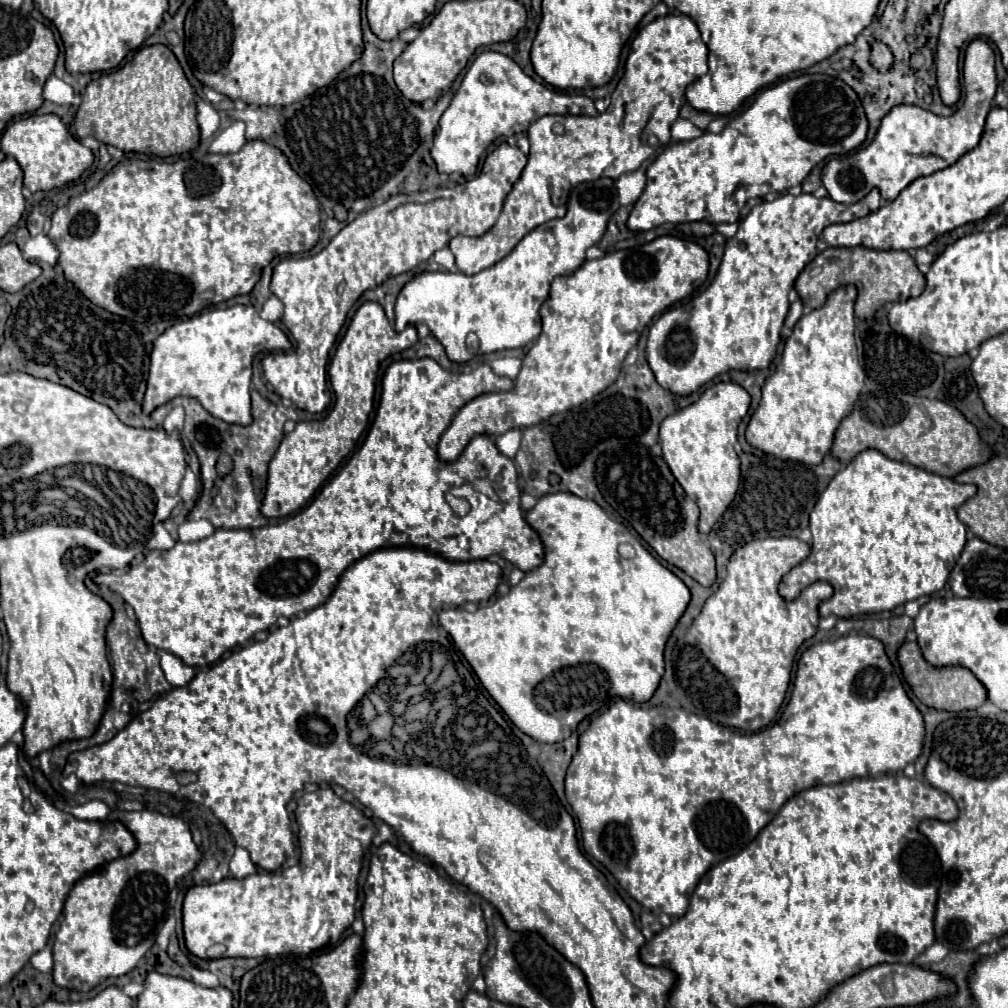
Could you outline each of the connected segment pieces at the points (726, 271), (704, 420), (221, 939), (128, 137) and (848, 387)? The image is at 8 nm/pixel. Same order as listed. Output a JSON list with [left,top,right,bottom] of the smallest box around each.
[[646,188,882,396],[660,382,750,534],[184,788,378,958],[74,44,198,158],[746,286,866,466]]

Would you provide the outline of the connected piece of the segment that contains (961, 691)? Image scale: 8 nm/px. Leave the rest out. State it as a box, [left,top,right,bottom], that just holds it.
[898,640,988,712]

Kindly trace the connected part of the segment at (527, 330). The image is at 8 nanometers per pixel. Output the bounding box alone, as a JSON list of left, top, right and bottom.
[396,178,618,362]

